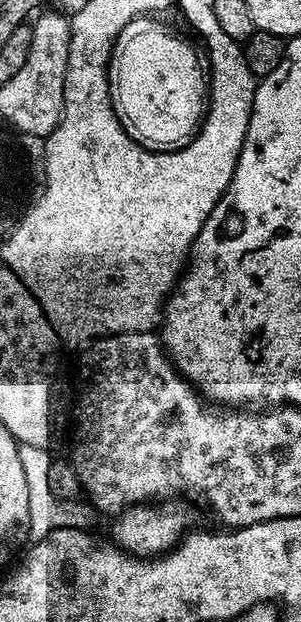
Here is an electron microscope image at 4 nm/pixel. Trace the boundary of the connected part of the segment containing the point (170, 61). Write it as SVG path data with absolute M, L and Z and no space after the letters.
M138 16L136 20L127 22L127 26L123 26L123 30L117 36L117 40L113 43L113 52L109 56L109 100L113 104L113 112L117 116L117 121L121 124L121 128L131 138L140 144L142 148L150 150L173 150L178 146L184 145L196 133L206 111L207 111L207 72L203 67L203 60L197 57L198 49L188 44L185 40L180 40L176 31L170 30L166 25L158 22L156 19L148 16Z

